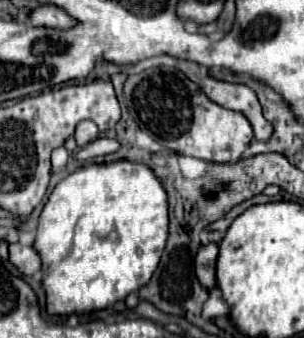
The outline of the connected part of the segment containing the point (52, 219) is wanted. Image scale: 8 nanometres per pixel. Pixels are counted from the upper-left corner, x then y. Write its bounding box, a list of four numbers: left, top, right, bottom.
[34,161,168,315]

